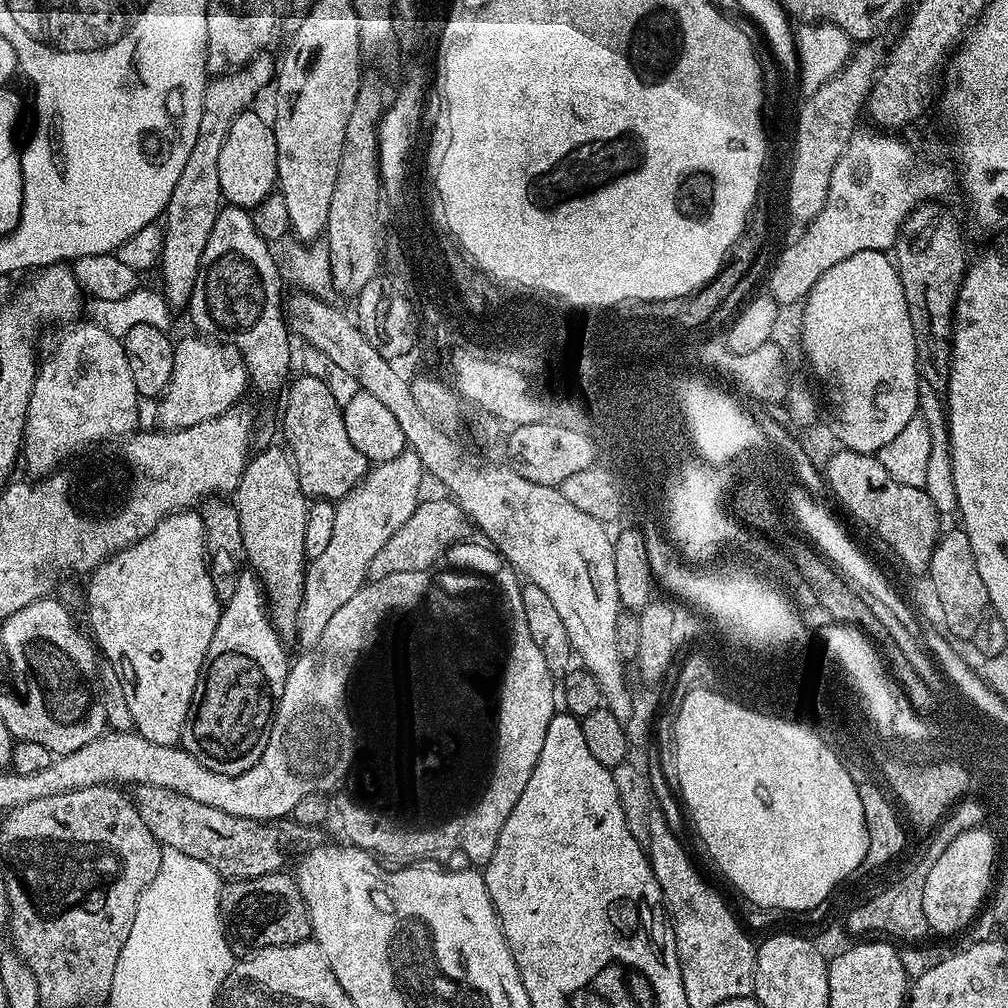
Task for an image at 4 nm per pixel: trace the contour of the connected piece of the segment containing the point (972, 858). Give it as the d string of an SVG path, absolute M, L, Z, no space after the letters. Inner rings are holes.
M977 826L958 834L958 838L946 846L938 862L930 866L930 874L926 874L922 890L922 910L933 933L963 933L971 922L972 908L976 908L976 904L985 904L980 896L993 887L992 867L996 864L996 840L986 829Z

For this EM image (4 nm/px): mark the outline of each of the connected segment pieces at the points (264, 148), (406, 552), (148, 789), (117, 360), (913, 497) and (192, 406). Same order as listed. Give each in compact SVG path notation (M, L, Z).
M246 110L230 122L230 132L226 134L226 142L222 142L222 154L218 154L218 178L220 195L228 204L256 210L277 187L278 146L271 123L252 111Z
M443 498L444 500L421 499L416 505L414 514L398 526L394 538L378 550L378 554L372 563L371 575L373 577L385 576L386 574L398 574L402 570L417 570L430 567L443 556L447 548L452 547L461 539L466 525L466 517L463 510L456 505L455 500Z
M138 784L135 785L134 792L136 792L134 803L140 812L142 822L146 822L146 830L150 830L150 834L154 834L154 838L161 846L182 850L182 854L190 854L190 858L198 858L198 862L206 862L206 866L210 866L225 881L249 880L281 871L285 867L284 859L288 856L288 844L298 843L300 835L302 835L300 825L288 818L265 822L226 814L214 806L205 806L203 802L194 802L194 798L186 798L186 794L178 794L174 790L166 790L162 786Z
M80 323L61 331L64 333L57 338L52 357L36 370L22 449L23 463L28 463L32 478L48 477L65 463L67 456L87 444L96 444L99 440L119 441L141 427L142 397L134 386L134 374L130 374L121 337L106 334L97 324Z
M839 451L829 458L828 470L826 468L829 493L840 499L841 509L856 512L872 527L880 529L880 533L896 545L897 552L908 562L909 568L924 568L942 535L942 514L934 502L930 502L930 494L926 494L923 488L906 486L890 478L890 470L886 470L886 466L882 466L875 455Z
M191 335L175 341L174 374L158 400L159 427L164 430L198 426L198 422L206 422L206 418L218 418L223 412L231 412L239 405L236 403L240 395L250 388L250 373L239 348L228 346L224 352L215 339Z

